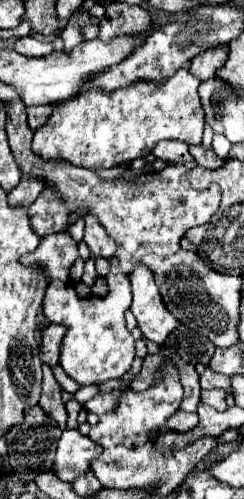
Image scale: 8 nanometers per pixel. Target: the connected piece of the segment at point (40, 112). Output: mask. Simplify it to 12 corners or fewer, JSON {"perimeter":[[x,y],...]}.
{"perimeter":[[50,105],[28,107],[28,125],[36,131],[46,125],[52,113]]}

